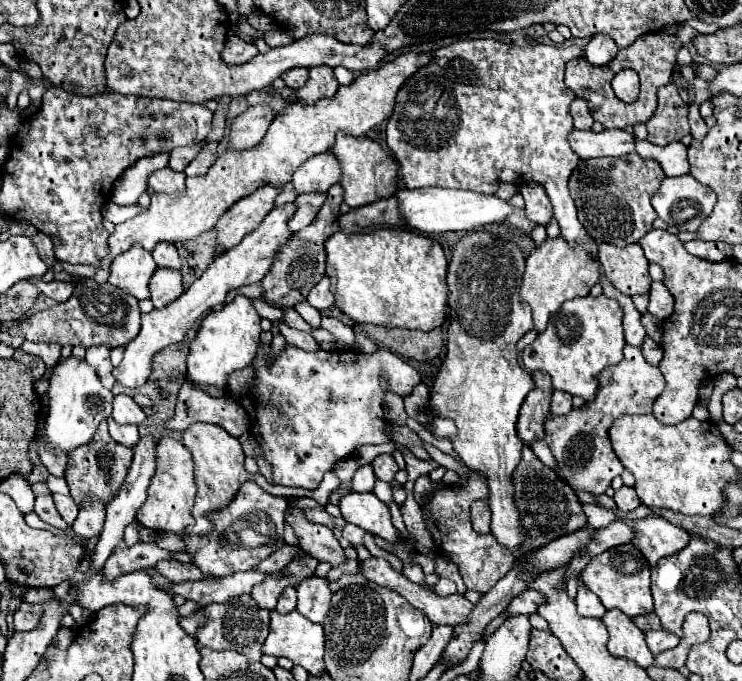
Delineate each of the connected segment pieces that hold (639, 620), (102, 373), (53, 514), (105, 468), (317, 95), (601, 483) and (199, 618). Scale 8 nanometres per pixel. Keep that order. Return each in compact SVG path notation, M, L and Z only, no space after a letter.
M648 613L648 615L644 615L644 617L634 617L632 621L634 621L634 623L636 623L636 627L638 627L638 629L642 629L642 631L660 629L660 619L658 619L658 615L656 615L656 613Z
M100 345L100 347L88 347L86 349L86 363L94 367L94 371L98 373L100 381L104 383L104 387L112 389L116 379L112 377L112 363L110 363L110 347Z
M50 493L36 497L34 511L38 513L38 517L40 517L44 523L48 523L48 525L52 525L52 527L56 527L56 529L66 529L66 527L68 527L68 525L64 523L64 519L60 519L60 513L56 511Z
M106 421L100 423L94 439L84 445L84 447L78 447L76 451L72 451L68 455L68 465L66 465L66 473L64 473L64 479L70 487L70 495L72 499L76 501L78 507L82 507L84 499L88 497L96 497L100 499L104 505L108 505L116 495L118 491L122 489L124 485L124 479L126 479L126 473L128 473L128 467L132 463L132 449L116 443L110 435L108 435L108 425Z
M320 65L320 67L312 67L306 85L300 89L292 89L292 93L296 97L294 101L314 105L316 101L320 101L324 97L332 97L336 93L336 89L338 89L338 81L336 81L332 69Z
M626 345L624 347L624 359L614 365L606 367L598 375L598 395L594 401L586 403L580 409L572 409L564 417L550 415L546 419L546 437L544 441L552 449L556 461L558 461L558 471L562 479L574 487L588 491L592 495L604 493L612 479L618 477L624 471L624 465L616 457L610 441L608 441L608 429L614 419L620 415L636 415L636 413L652 413L652 405L658 399L658 395L664 391L666 381L660 373L658 367L652 367L646 363L642 349Z
M200 609L198 613L190 615L190 617L180 617L180 625L182 625L184 631L188 631L188 635L192 635L192 637L194 637L196 629L198 629L202 623L204 623L204 611L202 611L202 609Z

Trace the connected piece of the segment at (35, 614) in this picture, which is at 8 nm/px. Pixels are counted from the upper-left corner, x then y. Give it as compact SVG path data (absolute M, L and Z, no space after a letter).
M22 603L14 611L14 629L16 631L32 631L42 615L42 607L32 605L32 603Z

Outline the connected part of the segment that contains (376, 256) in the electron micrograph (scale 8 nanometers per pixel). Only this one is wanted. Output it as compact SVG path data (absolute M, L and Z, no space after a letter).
M378 227L370 233L344 233L338 231L326 239L326 275L330 277L330 291L336 307L356 323L372 323L382 327L406 327L432 331L446 319L444 307L448 299L448 261L438 241L416 235L406 229Z

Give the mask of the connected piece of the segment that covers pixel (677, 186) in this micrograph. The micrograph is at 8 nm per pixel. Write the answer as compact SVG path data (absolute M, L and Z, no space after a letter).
M692 175L666 177L652 197L652 207L658 217L678 231L696 231L716 203L716 193L698 183Z

